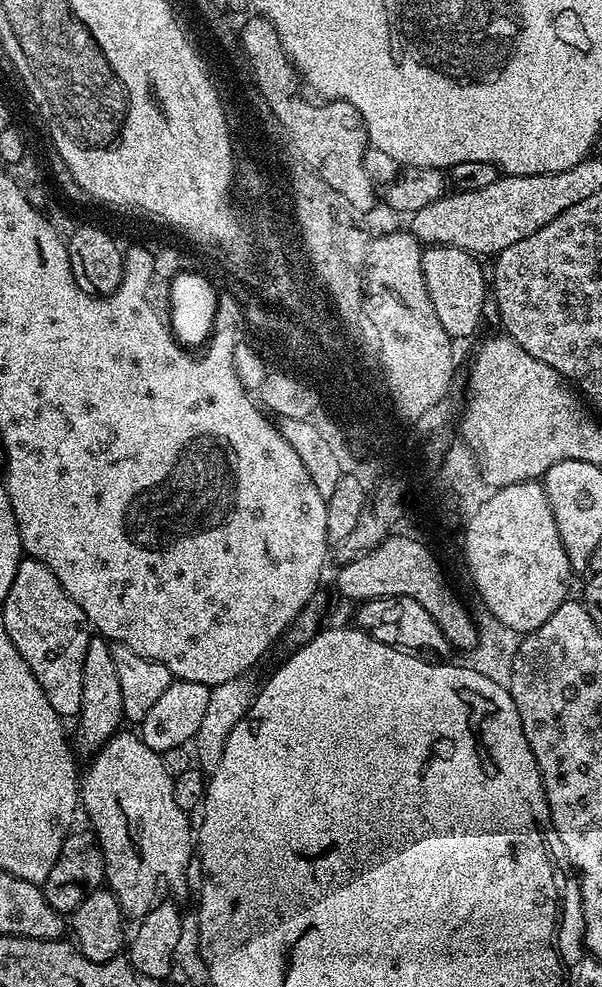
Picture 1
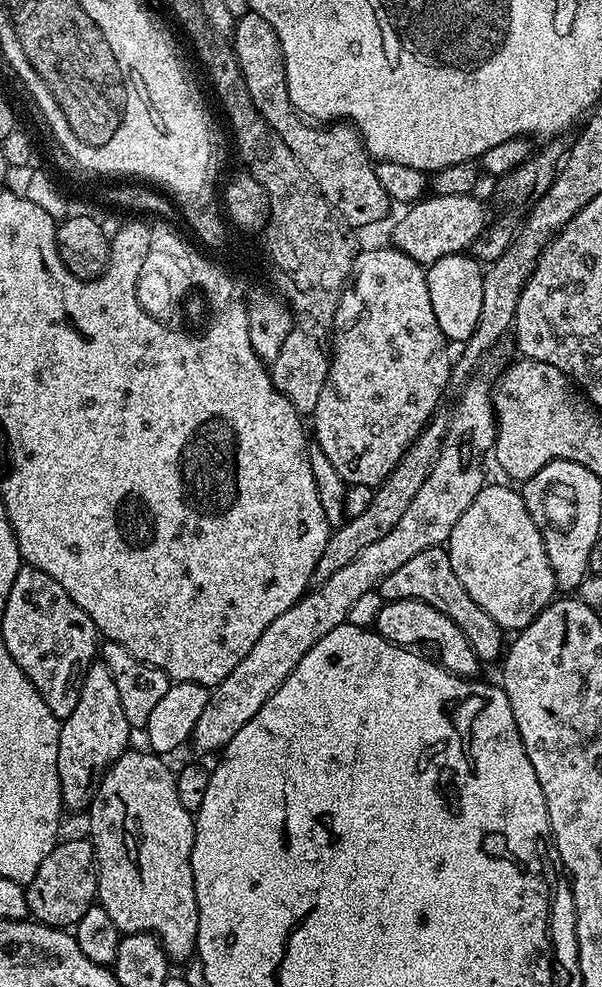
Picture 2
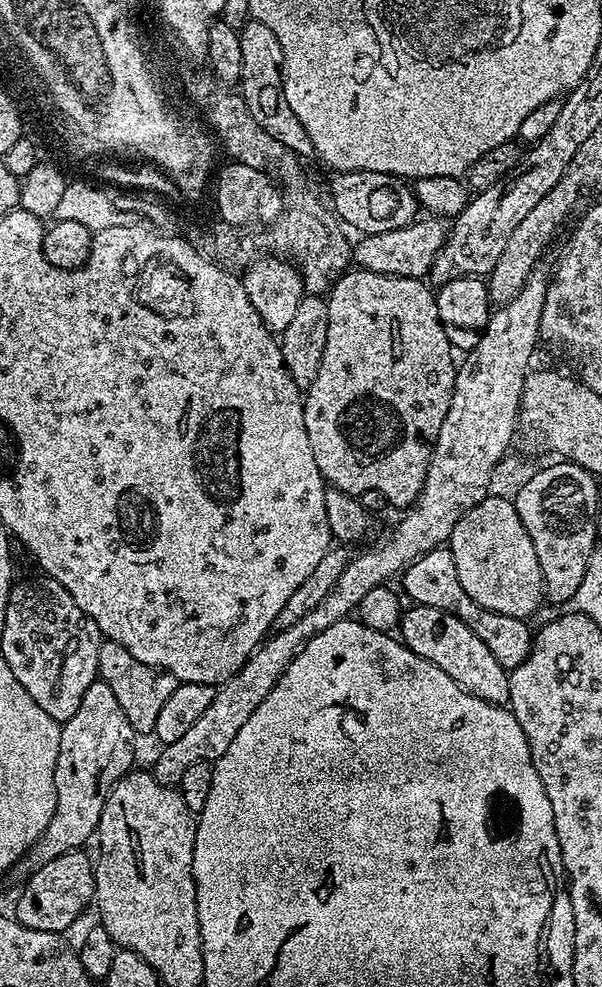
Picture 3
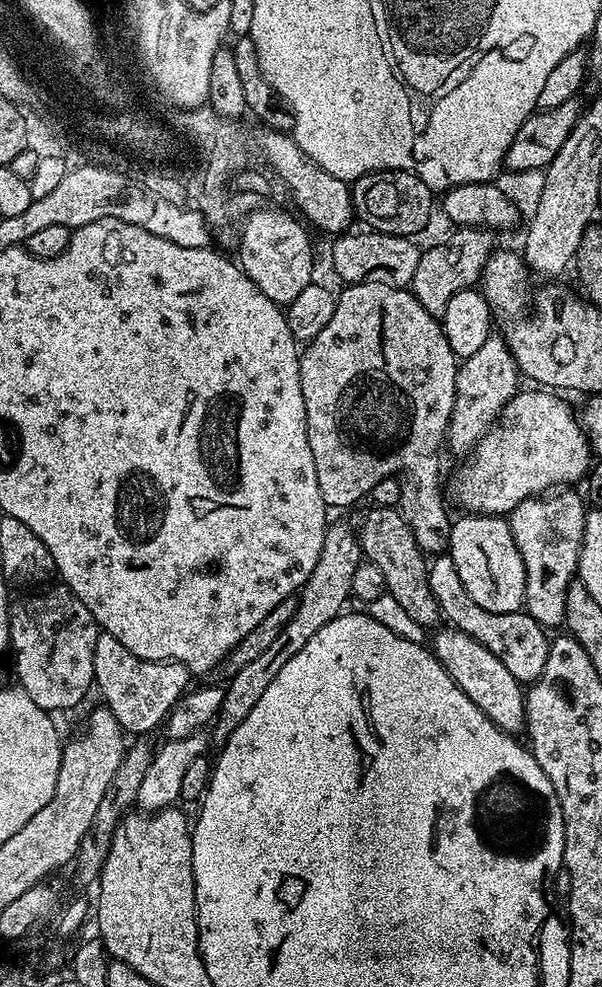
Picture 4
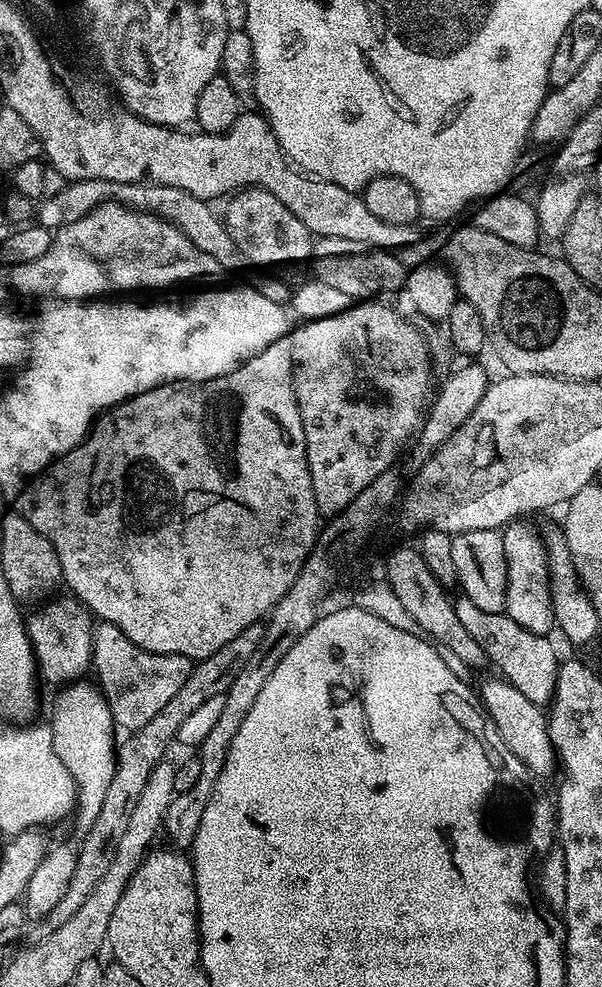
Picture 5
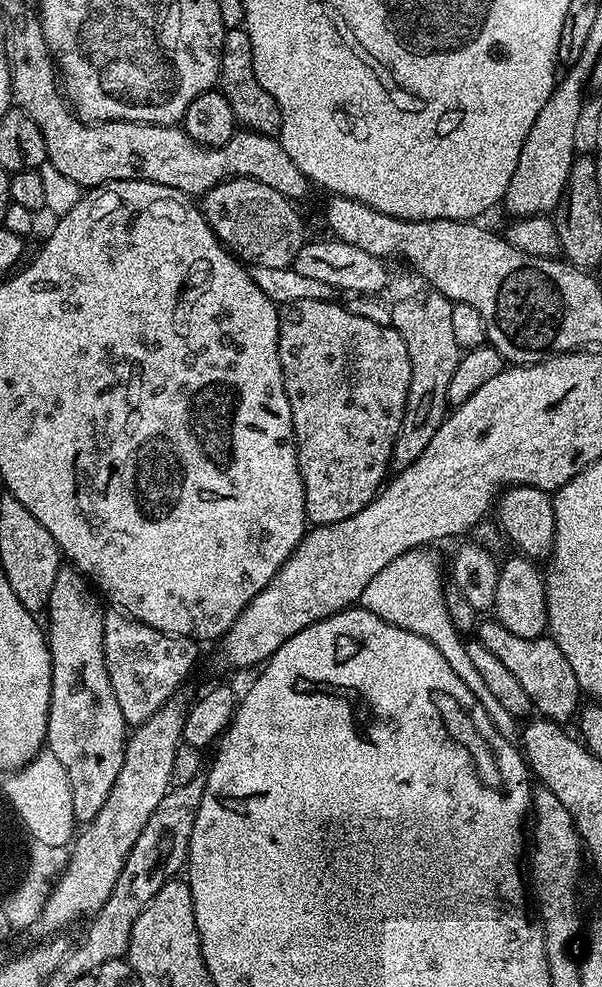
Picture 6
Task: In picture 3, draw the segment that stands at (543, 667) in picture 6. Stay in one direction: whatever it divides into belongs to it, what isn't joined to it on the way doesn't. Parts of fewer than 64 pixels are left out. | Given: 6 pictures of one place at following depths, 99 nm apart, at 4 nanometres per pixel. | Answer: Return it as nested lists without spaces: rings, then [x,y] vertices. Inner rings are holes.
[[[441,546],[422,554],[404,569],[403,580],[405,592],[403,595],[405,597],[408,595],[413,605],[425,604],[438,610],[446,610],[446,614],[454,614],[454,618],[460,619],[463,624],[470,626],[470,630],[474,630],[474,634],[478,634],[480,641],[490,650],[490,654],[494,654],[494,659],[502,667],[511,670],[526,662],[532,649],[534,635],[533,629],[531,627],[528,629],[529,621],[519,620],[510,614],[498,614],[494,610],[478,606],[478,602],[474,602],[474,598],[470,598],[470,594],[462,590],[462,582],[458,582],[451,547]]]

